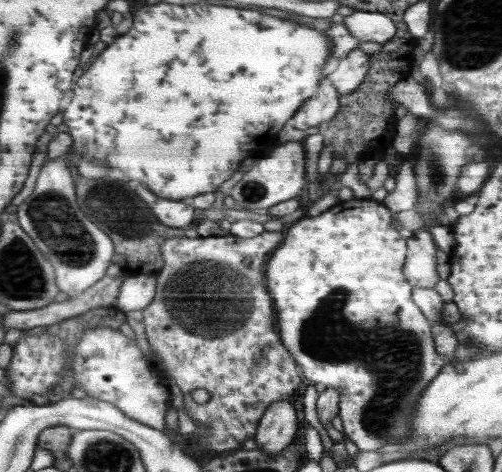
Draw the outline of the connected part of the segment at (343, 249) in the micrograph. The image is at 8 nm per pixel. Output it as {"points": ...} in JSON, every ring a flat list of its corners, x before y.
{"points":[[372,199,339,200,318,217,294,217,289,223,287,239,283,239,283,247,275,251,271,267,267,267,271,295,279,303,282,343,294,355,309,382,323,383,339,391,338,416,349,441,360,451,398,451,410,435,409,425,419,397,449,362,435,351,431,325,413,303,414,287,403,276,406,239,399,234,390,209]]}

